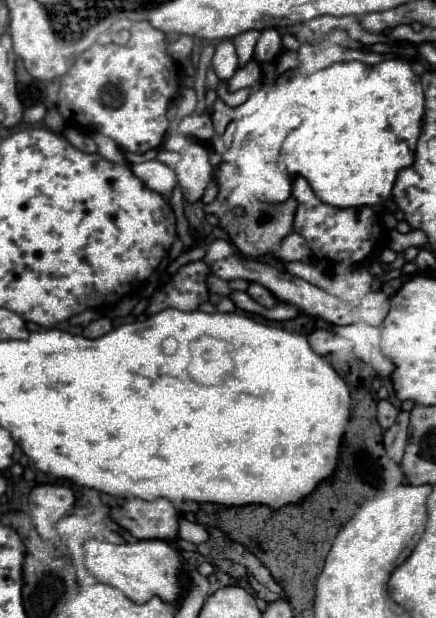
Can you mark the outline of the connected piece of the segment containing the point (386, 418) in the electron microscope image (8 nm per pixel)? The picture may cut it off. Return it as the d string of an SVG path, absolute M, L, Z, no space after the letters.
M379 400L377 402L377 420L383 430L387 430L395 420L397 420L399 410L389 402L389 400Z

